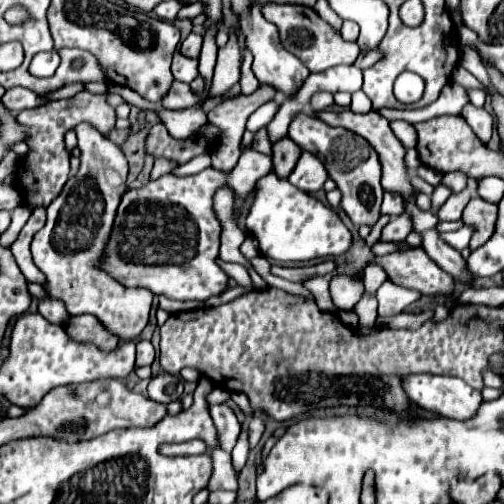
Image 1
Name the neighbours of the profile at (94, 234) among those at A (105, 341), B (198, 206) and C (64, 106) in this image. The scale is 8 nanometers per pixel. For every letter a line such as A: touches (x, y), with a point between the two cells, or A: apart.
A: touches (100, 321)
B: touches (104, 248)
C: touches (91, 125)

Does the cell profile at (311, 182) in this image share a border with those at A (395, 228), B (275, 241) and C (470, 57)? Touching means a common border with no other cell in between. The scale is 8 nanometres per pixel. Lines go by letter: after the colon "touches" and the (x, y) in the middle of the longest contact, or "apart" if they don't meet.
A: apart
B: touches (298, 187)
C: apart

